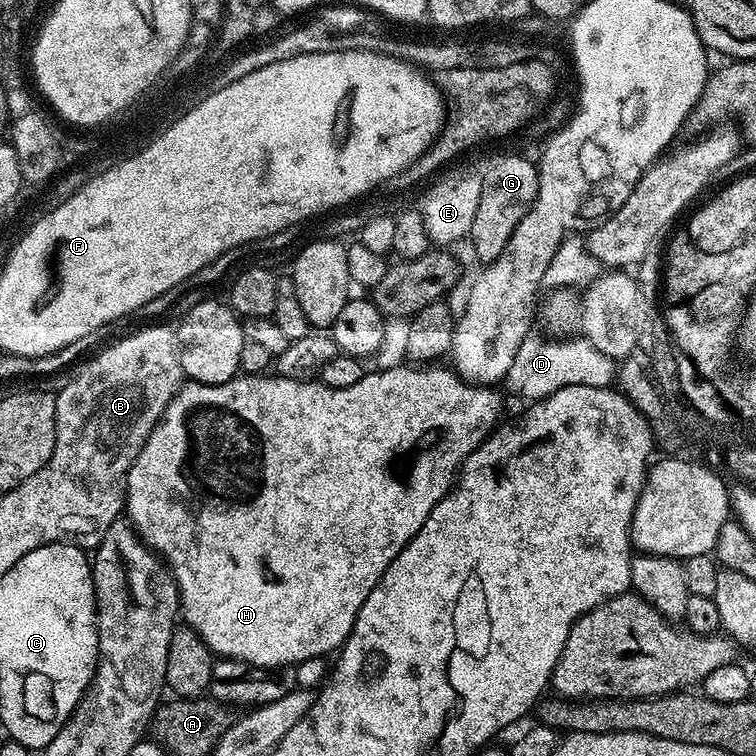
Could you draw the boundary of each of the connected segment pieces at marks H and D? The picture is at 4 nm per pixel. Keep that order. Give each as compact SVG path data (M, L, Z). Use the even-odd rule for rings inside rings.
M436 362L429 363L427 366L408 366L412 368L384 368L381 372L369 371L360 381L354 382L345 388L331 388L324 383L316 380L291 380L279 374L261 374L259 376L237 375L236 379L225 384L197 384L195 382L185 382L181 384L172 401L166 406L166 410L160 416L160 420L154 426L150 438L146 440L138 458L130 466L124 486L124 506L127 519L141 540L160 557L168 566L169 572L176 580L176 585L180 591L180 612L182 620L187 627L192 628L206 642L206 646L217 657L229 660L241 660L247 664L252 664L256 668L286 668L301 664L304 660L318 658L319 656L328 658L337 650L344 647L348 636L352 633L352 627L356 621L358 610L362 610L362 602L376 589L376 584L382 578L382 574L390 566L390 562L399 552L407 546L414 538L414 534L426 522L430 510L443 496L447 496L454 487L460 471L460 465L464 463L470 453L476 449L482 441L487 440L497 427L500 416L500 396L496 393L497 389L492 386L481 386L479 384L469 384L456 373L451 367L439 368L441 365Z
M530 334L518 346L514 362L506 377L506 385L512 392L525 396L528 402L544 400L550 394L566 386L594 386L606 388L617 375L617 365L611 356L602 354L587 338L548 338L543 340L537 334Z

